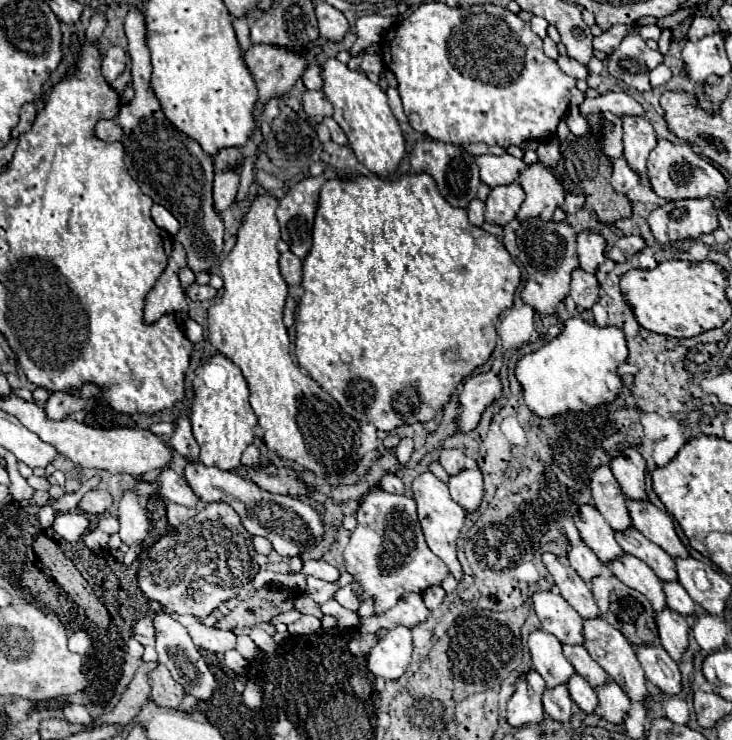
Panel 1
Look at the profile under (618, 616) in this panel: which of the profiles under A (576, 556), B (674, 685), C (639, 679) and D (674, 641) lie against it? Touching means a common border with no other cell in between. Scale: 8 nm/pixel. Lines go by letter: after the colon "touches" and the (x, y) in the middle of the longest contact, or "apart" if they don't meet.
A: touches (596, 576)
B: touches (646, 644)
C: touches (617, 630)
D: touches (657, 628)

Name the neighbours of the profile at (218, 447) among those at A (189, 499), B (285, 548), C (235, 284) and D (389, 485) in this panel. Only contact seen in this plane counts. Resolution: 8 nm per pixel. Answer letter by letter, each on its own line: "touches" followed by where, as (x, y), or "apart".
A: apart
B: touches (217, 467)
C: touches (244, 380)
D: apart

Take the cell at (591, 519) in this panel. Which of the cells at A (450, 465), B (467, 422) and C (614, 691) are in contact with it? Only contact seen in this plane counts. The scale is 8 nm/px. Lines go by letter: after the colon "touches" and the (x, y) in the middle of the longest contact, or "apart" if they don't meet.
A: apart
B: apart
C: apart

